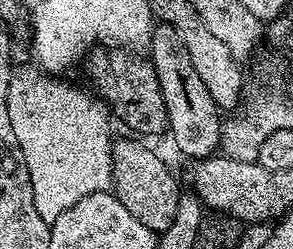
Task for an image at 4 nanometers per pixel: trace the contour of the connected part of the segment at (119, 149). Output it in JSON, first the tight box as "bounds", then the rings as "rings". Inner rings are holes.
{"bounds":[112,136,181,232],"rings":[[[127,136],[131,138],[116,137],[112,144],[112,180],[113,193],[117,200],[121,200],[121,204],[125,204],[125,208],[129,208],[129,216],[137,216],[137,220],[141,220],[141,224],[145,224],[145,228],[162,232],[169,228],[169,224],[173,224],[173,220],[177,216],[177,206],[181,197],[181,189],[175,183],[175,178],[171,175],[171,170],[150,150],[147,146],[142,146],[140,139],[135,136]]]}

